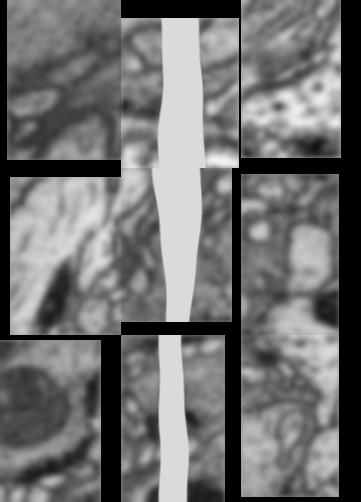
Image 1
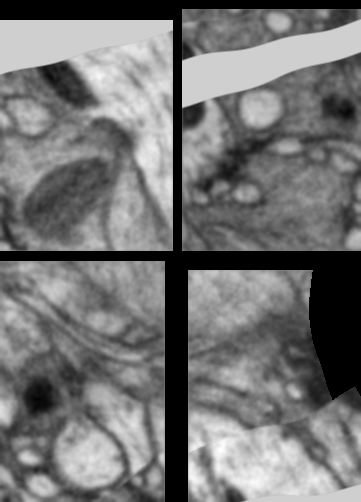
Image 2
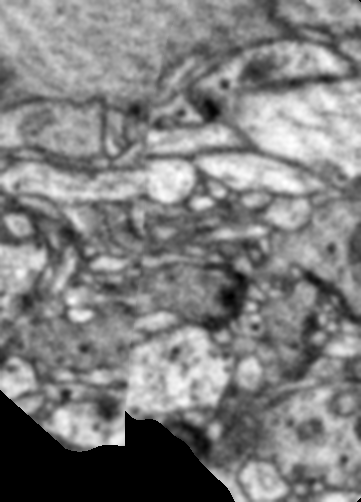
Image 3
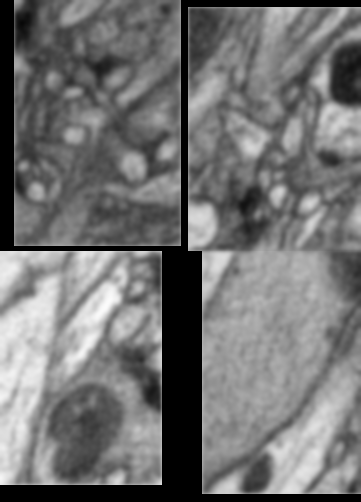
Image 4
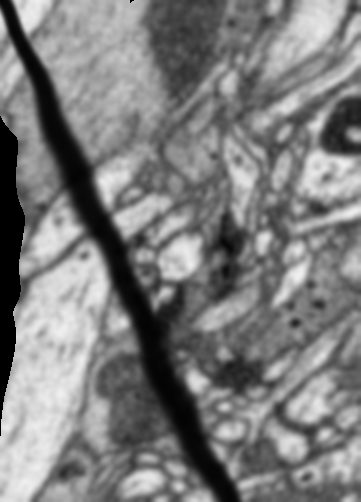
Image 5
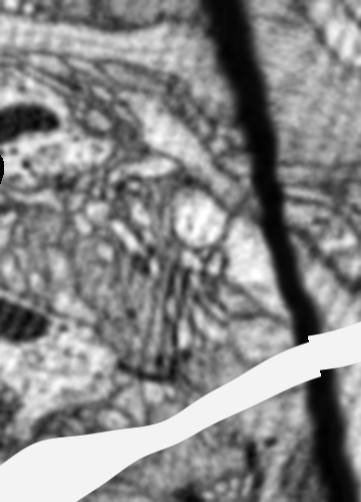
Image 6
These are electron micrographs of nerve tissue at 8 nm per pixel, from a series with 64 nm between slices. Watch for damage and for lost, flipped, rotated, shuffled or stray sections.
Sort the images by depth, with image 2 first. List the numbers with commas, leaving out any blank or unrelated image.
2, 1, 6, 3, 5, 4

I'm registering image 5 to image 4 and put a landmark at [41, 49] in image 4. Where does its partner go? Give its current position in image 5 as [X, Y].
[180, 346]

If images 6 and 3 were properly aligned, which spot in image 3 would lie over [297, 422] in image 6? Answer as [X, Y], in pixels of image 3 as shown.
[329, 245]

